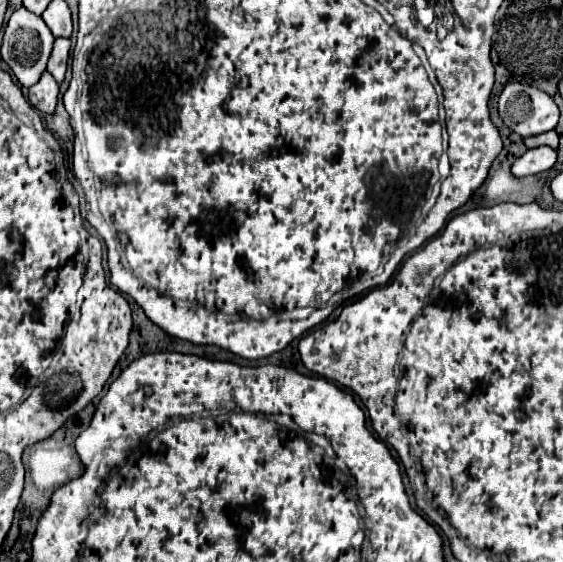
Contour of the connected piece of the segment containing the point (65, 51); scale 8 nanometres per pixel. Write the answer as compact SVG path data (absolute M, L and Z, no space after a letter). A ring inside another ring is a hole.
M58 38L54 42L54 50L52 56L48 60L48 72L54 76L54 80L58 84L62 84L64 76L66 76L66 66L68 66L68 56L70 56L70 40Z

